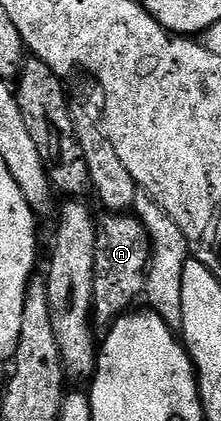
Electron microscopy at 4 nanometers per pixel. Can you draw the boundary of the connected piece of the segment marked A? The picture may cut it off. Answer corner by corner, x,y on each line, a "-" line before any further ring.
115,212
102,217
95,242
93,318
98,325
109,326
117,317
126,315
137,299
140,301
144,297
145,275
149,272
149,261
153,259
153,247
147,230
136,215

